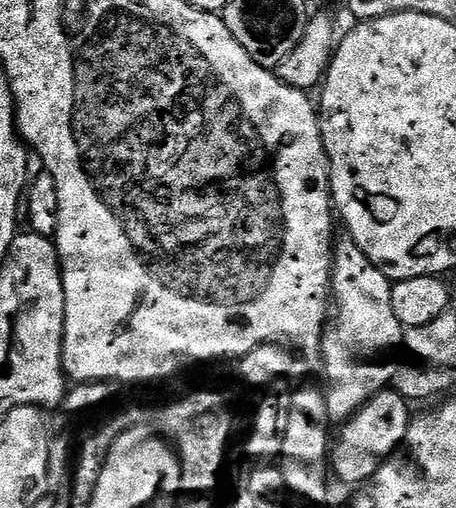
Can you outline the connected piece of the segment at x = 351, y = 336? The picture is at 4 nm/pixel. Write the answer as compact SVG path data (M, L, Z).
M346 232L335 235L332 247L332 296L330 317L324 327L322 343L322 359L324 358L324 374L328 377L326 397L328 399L328 421L332 424L343 424L353 418L376 394L389 389L395 380L398 363L405 349L404 337L406 328L394 316L392 295L392 279L384 275L354 244L352 237Z

